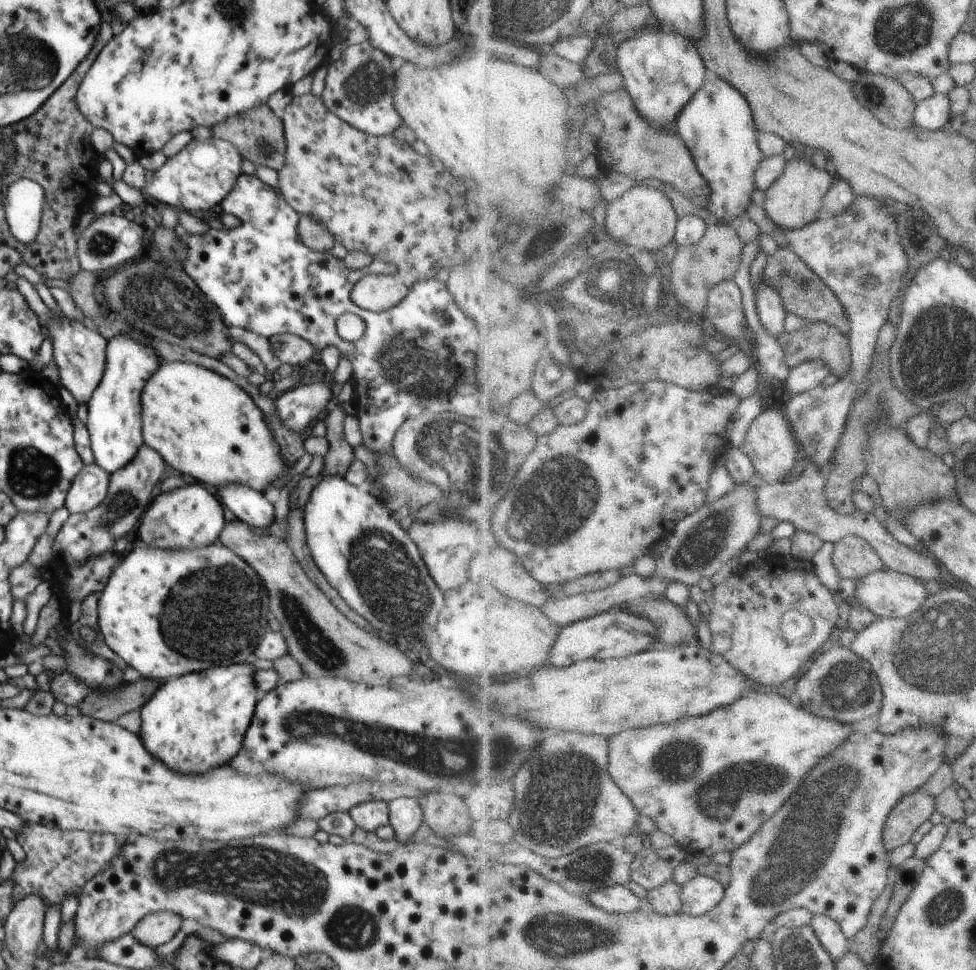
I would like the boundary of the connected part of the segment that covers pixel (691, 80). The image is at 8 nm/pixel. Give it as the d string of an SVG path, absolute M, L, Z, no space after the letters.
M662 29L641 34L621 44L619 65L639 113L655 129L669 129L678 133L680 115L707 81L707 64L697 44L685 36Z

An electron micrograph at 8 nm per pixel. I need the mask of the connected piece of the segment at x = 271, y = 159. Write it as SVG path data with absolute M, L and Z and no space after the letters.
M266 104L247 111L246 114L235 116L234 119L218 122L211 127L211 136L215 139L231 141L244 152L244 160L252 161L252 164L265 165L279 171L285 163L285 132L283 120Z

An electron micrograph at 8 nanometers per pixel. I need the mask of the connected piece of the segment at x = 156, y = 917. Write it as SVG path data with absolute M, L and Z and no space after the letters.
M158 911L144 916L131 930L133 937L142 944L158 948L170 942L184 924L183 918L170 911Z

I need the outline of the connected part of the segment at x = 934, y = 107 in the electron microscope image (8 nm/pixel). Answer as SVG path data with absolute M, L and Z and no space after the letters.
M934 93L917 108L915 123L920 131L939 131L945 128L951 119L949 95Z

